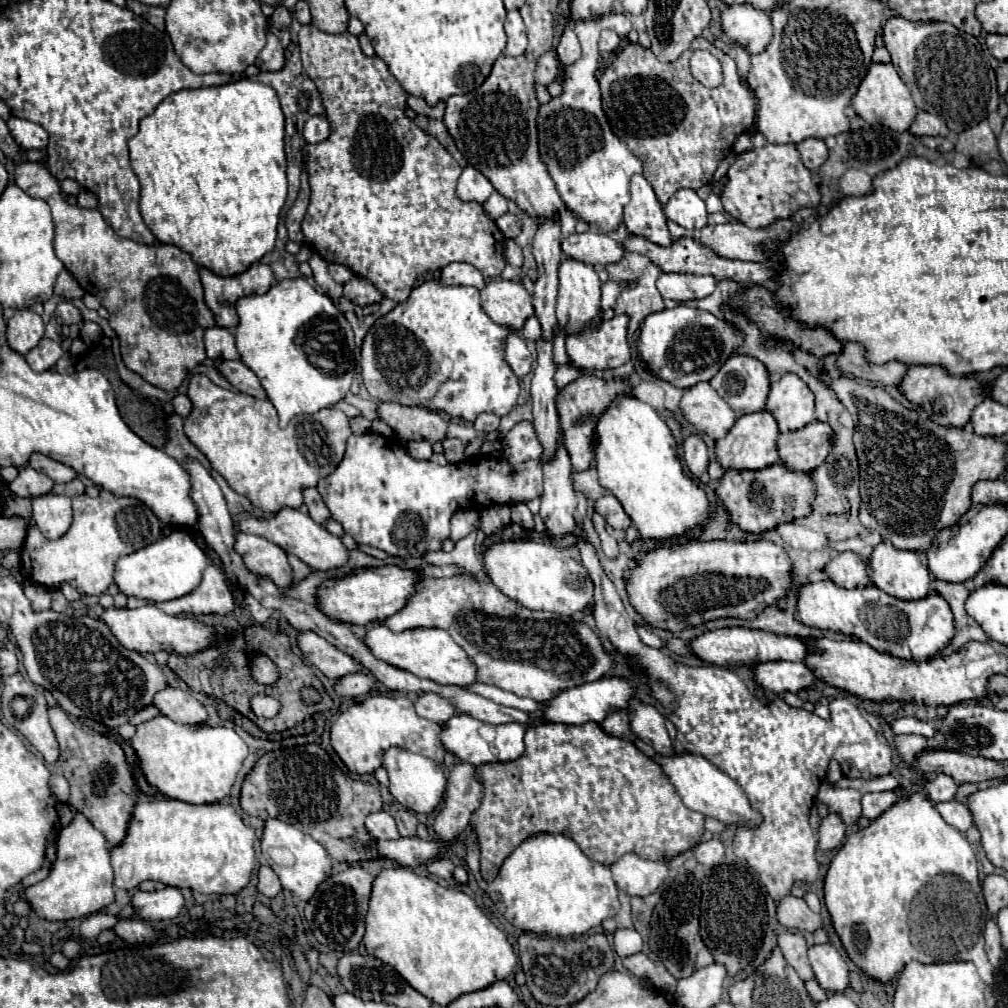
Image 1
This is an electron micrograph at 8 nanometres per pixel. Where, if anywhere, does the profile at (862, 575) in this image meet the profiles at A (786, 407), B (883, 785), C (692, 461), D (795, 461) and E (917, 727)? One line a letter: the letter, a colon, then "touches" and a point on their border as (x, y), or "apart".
A: apart
B: apart
C: apart
D: apart
E: apart

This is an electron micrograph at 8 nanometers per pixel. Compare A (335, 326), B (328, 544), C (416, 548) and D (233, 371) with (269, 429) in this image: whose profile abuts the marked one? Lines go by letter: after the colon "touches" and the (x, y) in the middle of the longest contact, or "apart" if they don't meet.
A: touches (295, 415)
B: touches (283, 509)
C: touches (339, 463)
D: touches (250, 395)

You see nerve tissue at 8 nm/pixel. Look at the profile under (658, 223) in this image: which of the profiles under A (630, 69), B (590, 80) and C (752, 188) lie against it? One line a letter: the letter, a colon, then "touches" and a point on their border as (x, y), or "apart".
A: touches (652, 189)
B: touches (629, 195)
C: apart

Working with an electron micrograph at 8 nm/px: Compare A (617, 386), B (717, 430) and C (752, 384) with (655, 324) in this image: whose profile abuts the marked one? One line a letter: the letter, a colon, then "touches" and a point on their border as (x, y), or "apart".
A: apart
B: touches (697, 383)
C: touches (721, 365)

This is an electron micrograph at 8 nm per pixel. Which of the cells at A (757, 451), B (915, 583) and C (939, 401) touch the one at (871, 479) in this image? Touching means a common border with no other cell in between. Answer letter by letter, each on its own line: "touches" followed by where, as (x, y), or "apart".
A: apart
B: touches (900, 549)
C: touches (939, 423)

